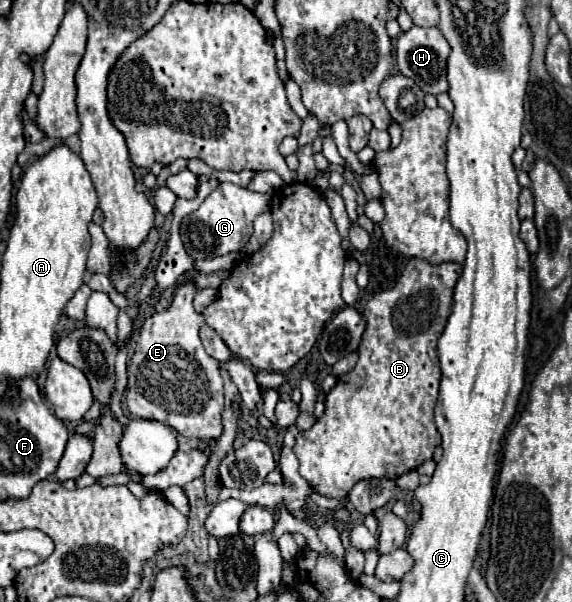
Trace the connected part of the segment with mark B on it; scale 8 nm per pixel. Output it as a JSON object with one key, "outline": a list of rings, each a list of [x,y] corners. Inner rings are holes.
{"outline":[[[411,258],[409,264],[405,266],[403,274],[399,276],[397,284],[391,288],[391,290],[385,290],[385,292],[379,292],[375,294],[367,306],[365,306],[365,324],[367,324],[367,332],[363,334],[363,344],[359,346],[359,360],[355,364],[355,368],[343,376],[337,378],[337,384],[333,386],[333,390],[327,394],[325,398],[325,412],[321,418],[317,418],[317,422],[309,428],[309,430],[303,430],[297,434],[295,438],[295,446],[293,446],[293,452],[295,456],[299,458],[301,466],[299,466],[299,474],[309,482],[309,486],[327,496],[327,498],[335,498],[341,502],[339,508],[333,508],[333,518],[335,522],[349,522],[351,520],[351,512],[347,510],[349,506],[349,492],[351,488],[359,482],[359,480],[367,480],[367,478],[399,478],[401,474],[409,472],[409,470],[415,470],[417,466],[421,466],[425,460],[431,460],[433,456],[433,450],[435,446],[441,444],[439,440],[439,432],[435,428],[435,420],[433,420],[433,410],[435,410],[435,404],[437,404],[437,394],[439,394],[439,380],[441,380],[441,372],[439,372],[439,356],[437,356],[437,340],[443,332],[443,324],[447,324],[447,316],[451,314],[451,300],[453,300],[453,288],[459,280],[459,272],[461,272],[461,264],[457,262],[443,262],[443,264],[429,264],[427,260],[421,260],[421,258]]]}

